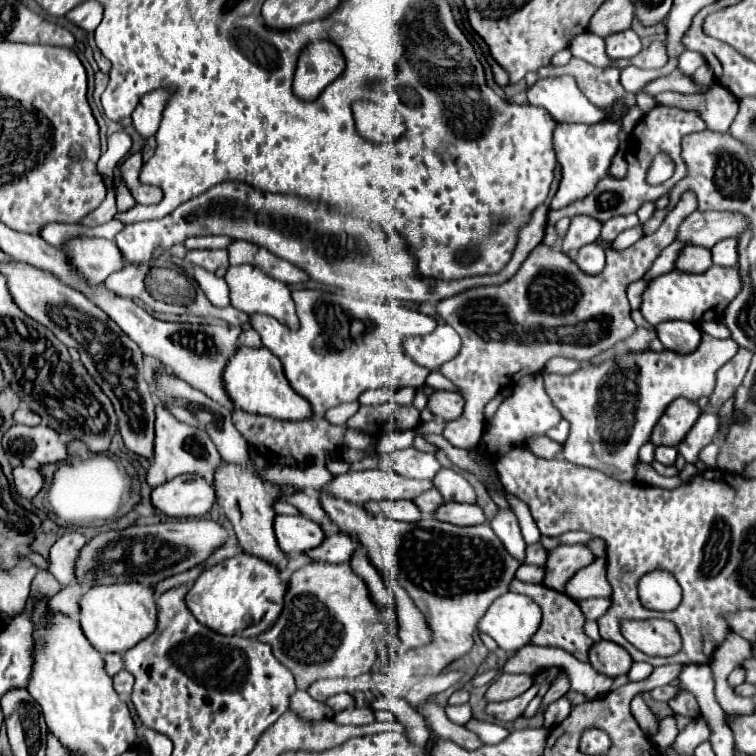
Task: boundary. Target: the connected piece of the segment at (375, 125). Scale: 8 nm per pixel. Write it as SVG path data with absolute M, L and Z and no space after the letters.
M370 101L352 105L354 121L360 137L370 143L392 143L404 133L404 119L396 109L386 109Z

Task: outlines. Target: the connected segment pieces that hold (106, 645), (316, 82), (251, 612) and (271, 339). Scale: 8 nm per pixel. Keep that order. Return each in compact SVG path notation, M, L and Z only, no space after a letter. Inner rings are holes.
M96 585L80 599L80 627L100 653L122 653L146 639L156 629L154 593L146 585Z
M316 41L304 49L298 59L298 69L294 75L294 95L302 101L314 101L322 89L332 83L344 67L344 57L340 49L330 41Z
M240 553L206 569L186 593L186 607L198 623L220 635L258 637L278 619L284 593L286 585L280 581L276 567L262 563L258 557Z
M294 289L292 299L300 317L298 329L288 329L275 318L258 313L250 315L250 323L258 331L264 347L282 359L288 383L312 405L314 417L322 417L328 409L340 403L356 401L366 389L416 389L426 381L430 371L404 355L402 339L434 331L438 325L434 317L396 303L384 305L366 299L358 301L310 289Z

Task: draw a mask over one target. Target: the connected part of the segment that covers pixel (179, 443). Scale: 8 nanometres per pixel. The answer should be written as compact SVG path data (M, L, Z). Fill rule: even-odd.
M158 401L156 405L156 441L154 441L154 463L150 467L150 471L154 471L154 487L168 483L170 479L178 477L178 475L198 475L204 477L208 483L212 483L212 475L214 471L224 465L226 461L222 459L222 455L218 453L214 441L210 439L210 435L204 429L186 425L182 421L178 421L170 409L166 407L164 401Z

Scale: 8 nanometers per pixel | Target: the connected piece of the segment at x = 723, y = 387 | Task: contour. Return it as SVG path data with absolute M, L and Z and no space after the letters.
M738 349L738 353L728 361L724 363L718 373L716 373L716 389L714 393L710 395L710 405L714 407L720 407L728 397L734 395L736 387L742 383L746 371L748 371L748 365L750 365L750 357L754 353L750 349Z

